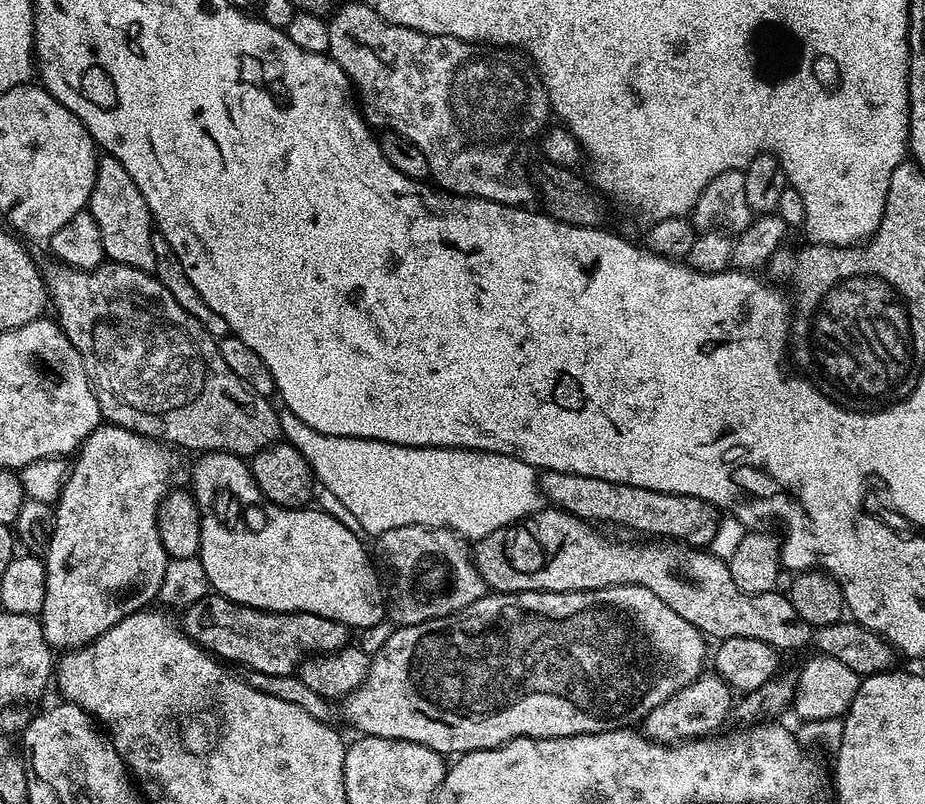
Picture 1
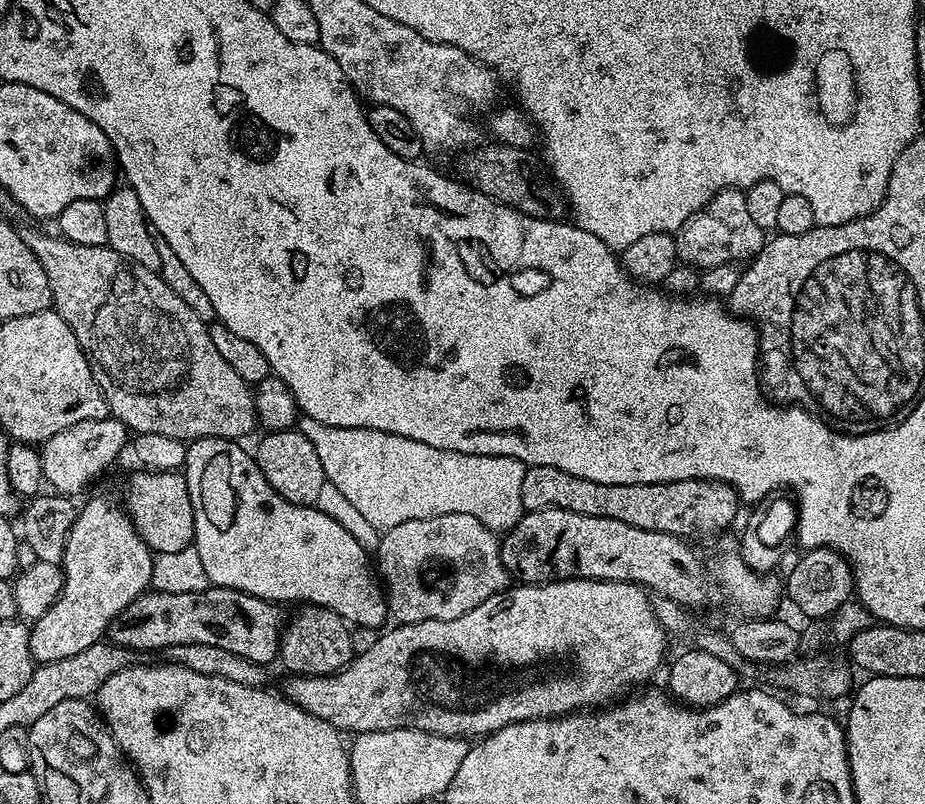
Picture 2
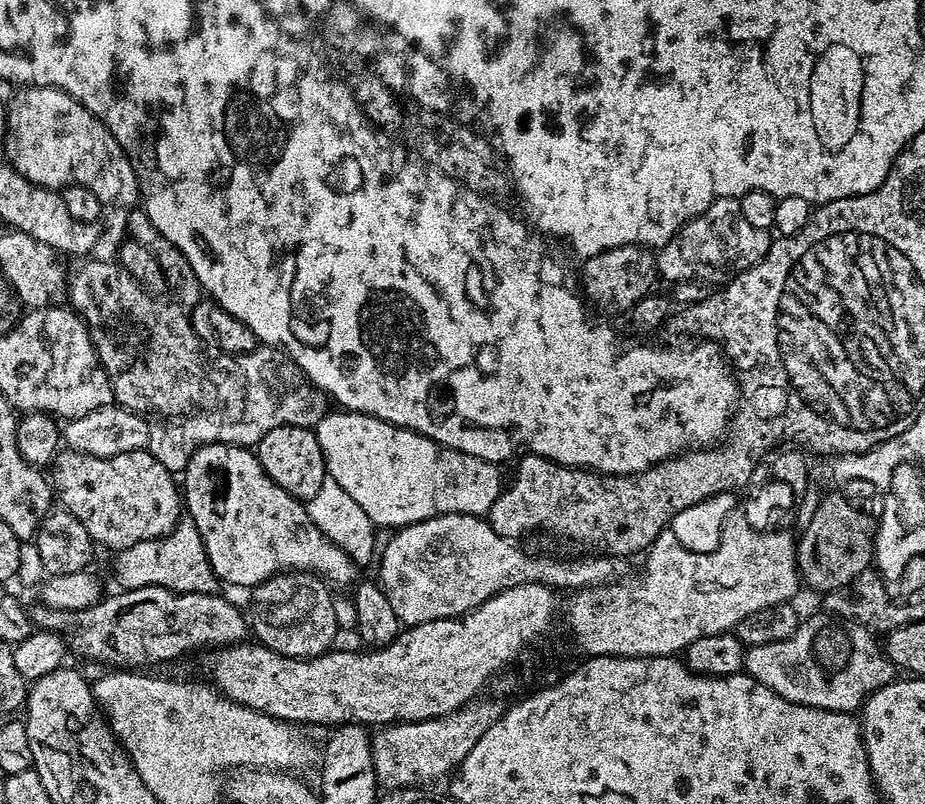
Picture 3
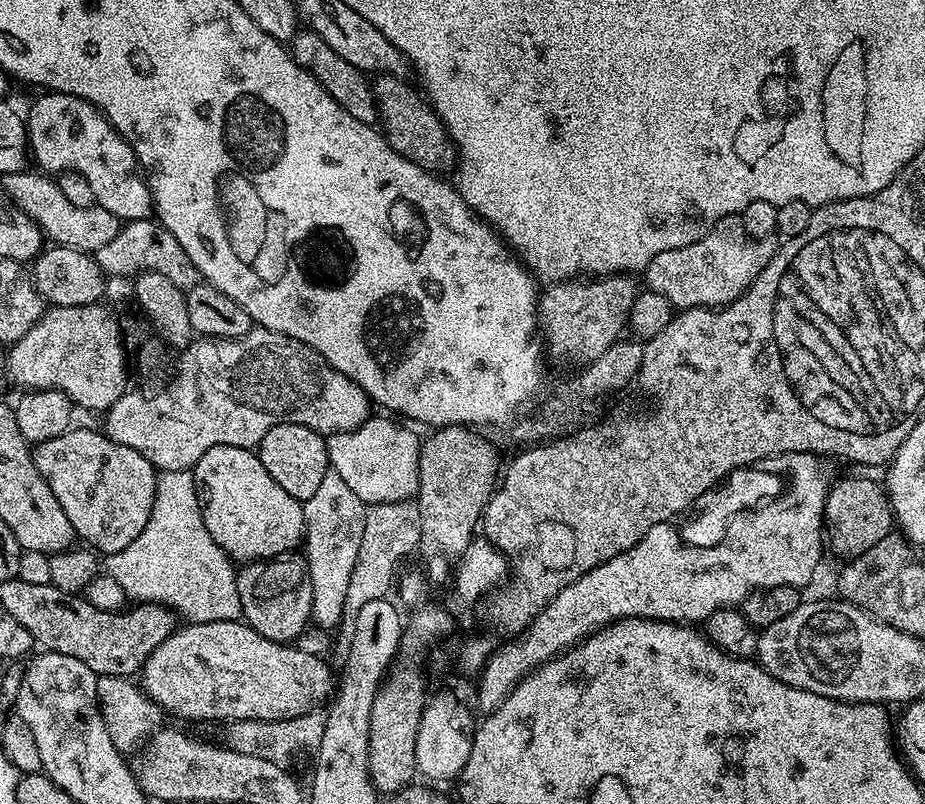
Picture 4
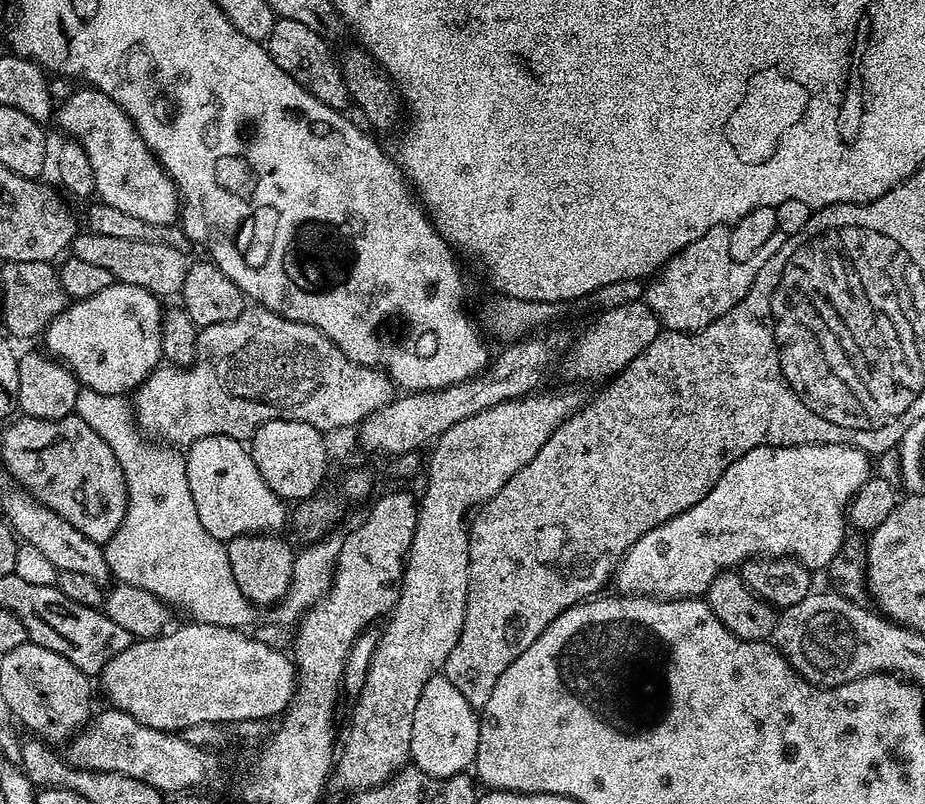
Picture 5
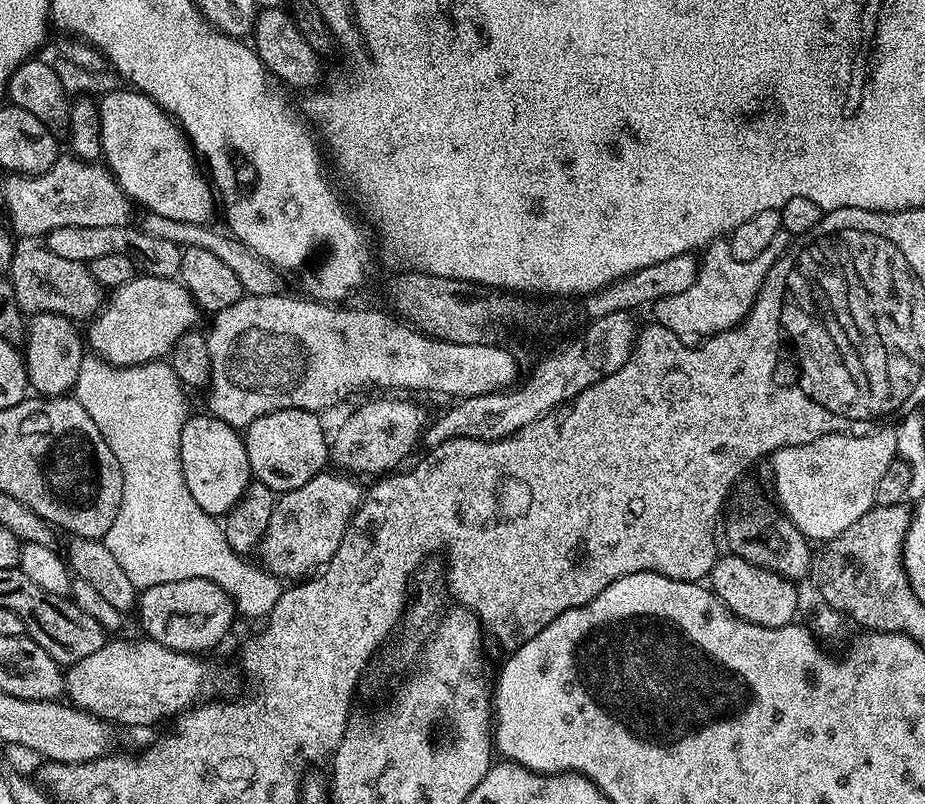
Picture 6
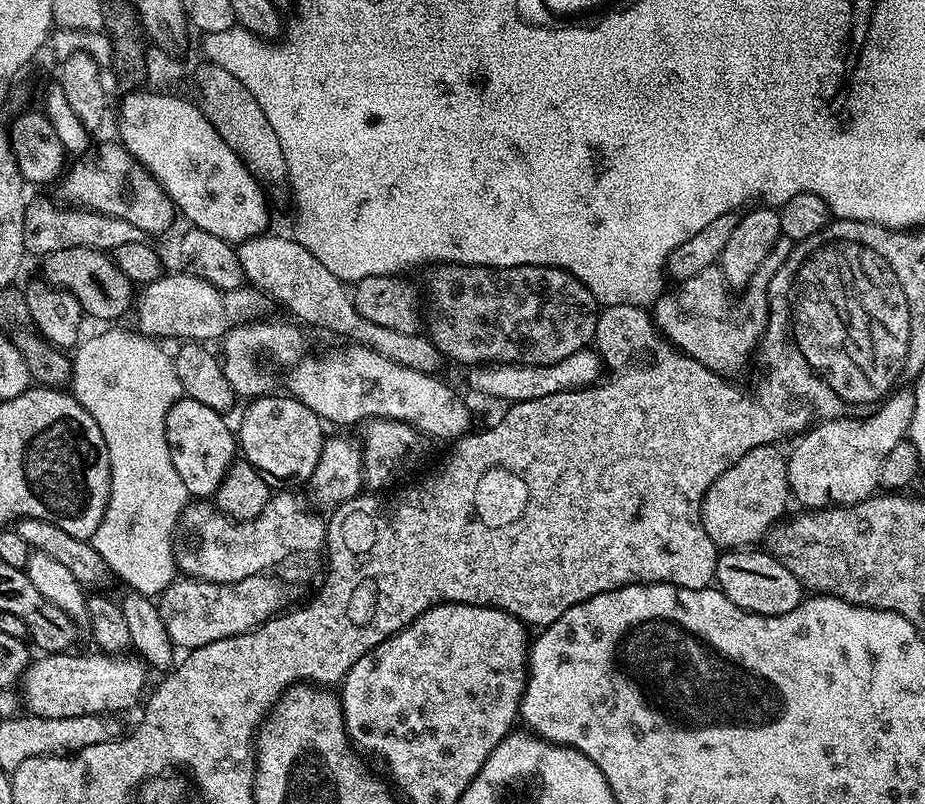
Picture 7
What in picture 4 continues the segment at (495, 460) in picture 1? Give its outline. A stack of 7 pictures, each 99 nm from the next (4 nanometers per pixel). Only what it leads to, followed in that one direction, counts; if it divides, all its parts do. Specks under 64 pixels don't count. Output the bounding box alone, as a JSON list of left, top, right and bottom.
[327,418,421,506]

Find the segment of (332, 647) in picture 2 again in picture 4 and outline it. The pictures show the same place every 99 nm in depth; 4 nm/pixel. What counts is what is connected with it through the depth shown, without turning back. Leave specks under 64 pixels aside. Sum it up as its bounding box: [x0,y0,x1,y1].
[236,554,314,644]

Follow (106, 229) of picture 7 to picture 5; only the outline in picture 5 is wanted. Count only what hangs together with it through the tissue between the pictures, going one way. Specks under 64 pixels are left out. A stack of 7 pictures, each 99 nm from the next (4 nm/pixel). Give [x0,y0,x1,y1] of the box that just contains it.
[70,232,190,298]

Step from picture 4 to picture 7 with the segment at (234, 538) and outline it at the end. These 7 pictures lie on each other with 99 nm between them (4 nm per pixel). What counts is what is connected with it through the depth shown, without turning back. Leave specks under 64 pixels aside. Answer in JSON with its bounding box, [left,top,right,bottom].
[166,398,238,497]

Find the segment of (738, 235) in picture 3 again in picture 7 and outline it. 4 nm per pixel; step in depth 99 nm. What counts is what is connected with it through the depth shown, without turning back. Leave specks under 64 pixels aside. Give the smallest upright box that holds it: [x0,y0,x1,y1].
[654,266,768,378]

